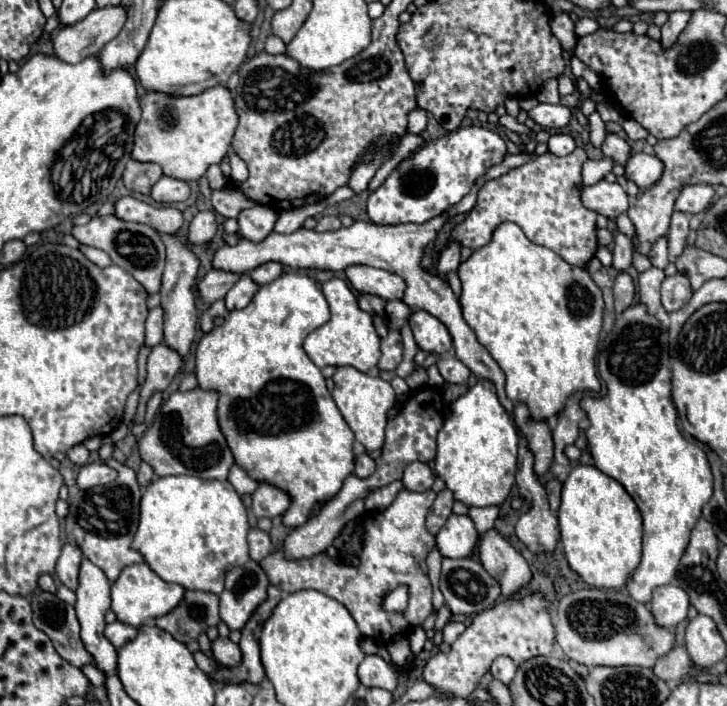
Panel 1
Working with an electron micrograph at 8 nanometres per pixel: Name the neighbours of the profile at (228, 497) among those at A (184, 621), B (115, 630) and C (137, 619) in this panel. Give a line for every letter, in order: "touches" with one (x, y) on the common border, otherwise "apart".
A: touches (203, 590)
B: apart
C: touches (162, 578)

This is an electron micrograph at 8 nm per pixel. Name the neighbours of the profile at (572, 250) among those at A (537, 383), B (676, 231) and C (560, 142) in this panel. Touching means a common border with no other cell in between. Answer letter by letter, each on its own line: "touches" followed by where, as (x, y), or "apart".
A: touches (531, 242)
B: apart
C: touches (562, 156)

